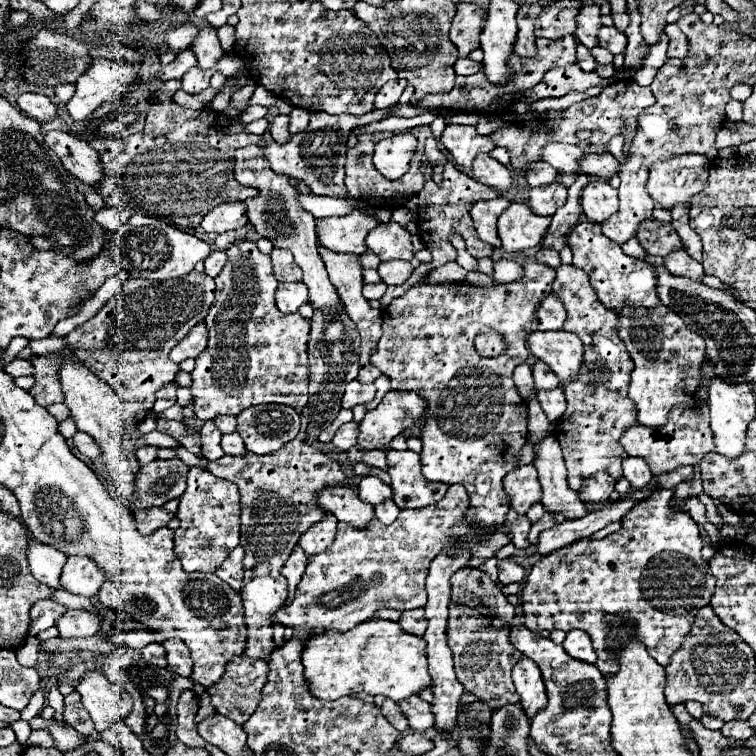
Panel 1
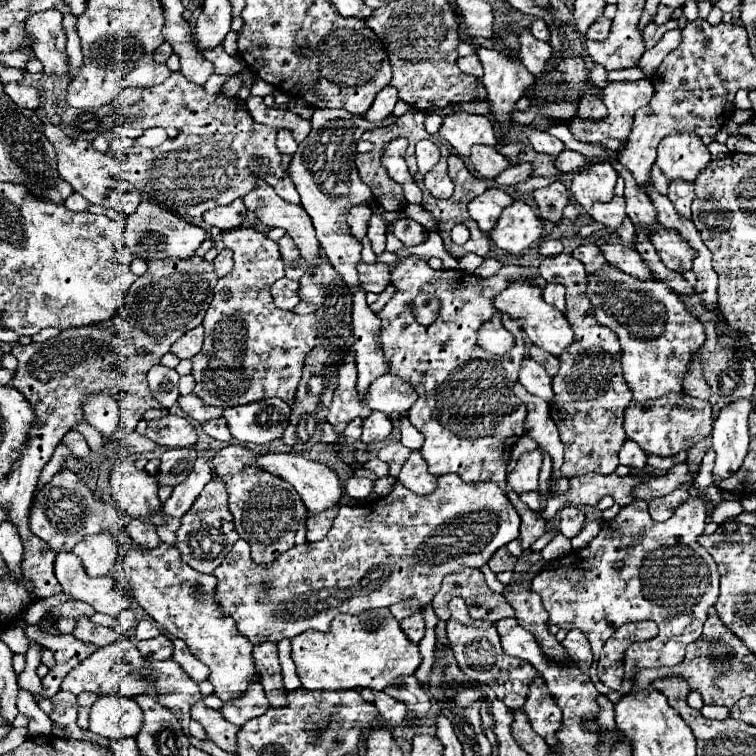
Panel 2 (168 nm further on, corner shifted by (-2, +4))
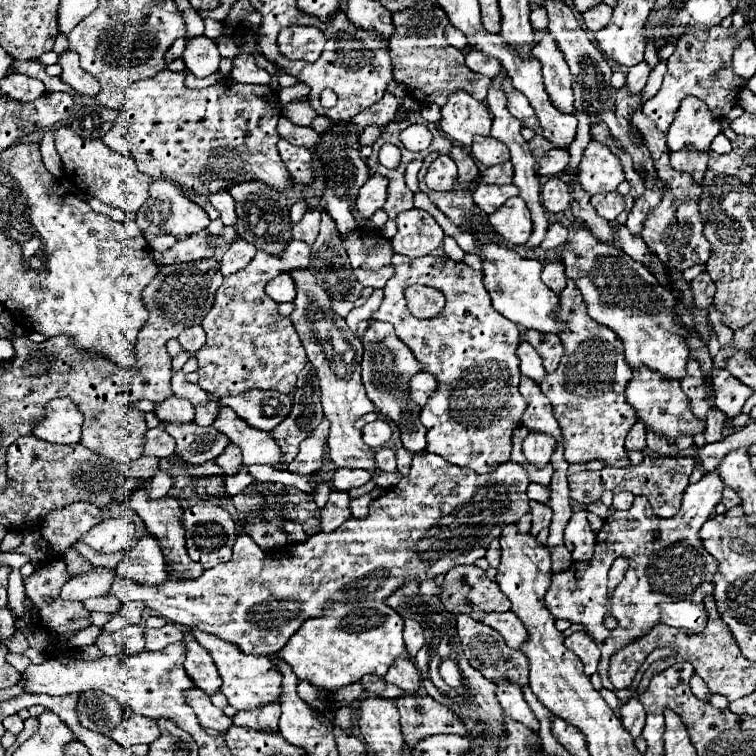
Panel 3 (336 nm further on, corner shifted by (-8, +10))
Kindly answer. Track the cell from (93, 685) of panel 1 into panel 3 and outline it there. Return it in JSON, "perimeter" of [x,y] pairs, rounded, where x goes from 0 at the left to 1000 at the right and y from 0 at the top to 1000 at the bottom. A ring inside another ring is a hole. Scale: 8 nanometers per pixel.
{"perimeter":[[[168,939],[163,955],[144,968],[144,976],[155,979],[165,989],[173,989],[179,984],[200,984],[202,979],[208,979],[210,963],[202,950],[189,950],[187,944]]]}

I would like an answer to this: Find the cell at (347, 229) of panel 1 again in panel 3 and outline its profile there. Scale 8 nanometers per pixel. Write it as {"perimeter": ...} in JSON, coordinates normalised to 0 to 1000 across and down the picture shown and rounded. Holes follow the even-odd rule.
{"perimeter":[[[491,230],[491,235],[475,251],[470,275],[475,286],[480,286],[480,291],[488,291],[501,275],[507,275],[509,262],[512,262],[512,235],[501,230]]]}

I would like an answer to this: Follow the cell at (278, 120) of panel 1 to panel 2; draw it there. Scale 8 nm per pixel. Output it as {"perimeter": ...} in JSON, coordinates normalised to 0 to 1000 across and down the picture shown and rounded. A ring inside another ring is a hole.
{"perimeter":[[[369,172],[369,175],[366,175],[366,196],[369,196],[372,204],[388,206],[388,204],[393,201],[393,188],[388,185],[388,180],[382,180],[382,175]]]}

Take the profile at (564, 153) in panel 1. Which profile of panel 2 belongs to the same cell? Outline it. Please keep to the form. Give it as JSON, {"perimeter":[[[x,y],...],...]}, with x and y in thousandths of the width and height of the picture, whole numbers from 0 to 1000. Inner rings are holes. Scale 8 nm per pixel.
{"perimeter":[[[692,167],[689,169],[692,177],[700,183],[702,193],[710,198],[710,201],[718,201],[718,204],[726,204],[726,206],[737,206],[742,204],[742,198],[747,198],[747,190],[742,185],[737,185],[734,180],[708,169],[708,167]]]}

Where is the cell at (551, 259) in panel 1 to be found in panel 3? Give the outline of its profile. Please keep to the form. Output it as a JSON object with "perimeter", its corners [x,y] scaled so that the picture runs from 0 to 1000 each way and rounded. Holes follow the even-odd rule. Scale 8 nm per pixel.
{"perimeter":[[[729,296],[724,302],[724,310],[721,310],[721,317],[716,320],[716,328],[718,331],[729,331],[729,328],[737,328],[742,323],[747,323],[753,315],[753,307],[750,302],[745,302],[742,296]]]}

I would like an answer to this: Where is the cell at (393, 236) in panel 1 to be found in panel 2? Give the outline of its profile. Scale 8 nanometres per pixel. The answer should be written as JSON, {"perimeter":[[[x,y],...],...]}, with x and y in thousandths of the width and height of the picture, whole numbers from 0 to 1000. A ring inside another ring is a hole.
{"perimeter":[[[538,286],[530,288],[530,291],[525,291],[517,299],[517,304],[533,320],[533,325],[552,325],[552,323],[562,320],[565,310],[567,310],[554,294],[549,294],[546,288],[538,288]]]}

